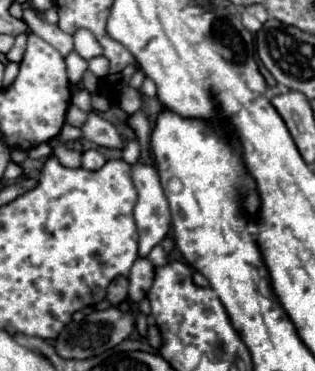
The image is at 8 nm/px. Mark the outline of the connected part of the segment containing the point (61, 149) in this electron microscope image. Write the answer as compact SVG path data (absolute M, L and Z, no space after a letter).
M61 136L49 140L49 146L53 148L53 156L67 168L79 168L81 166L81 152L75 152L71 150L63 140Z

